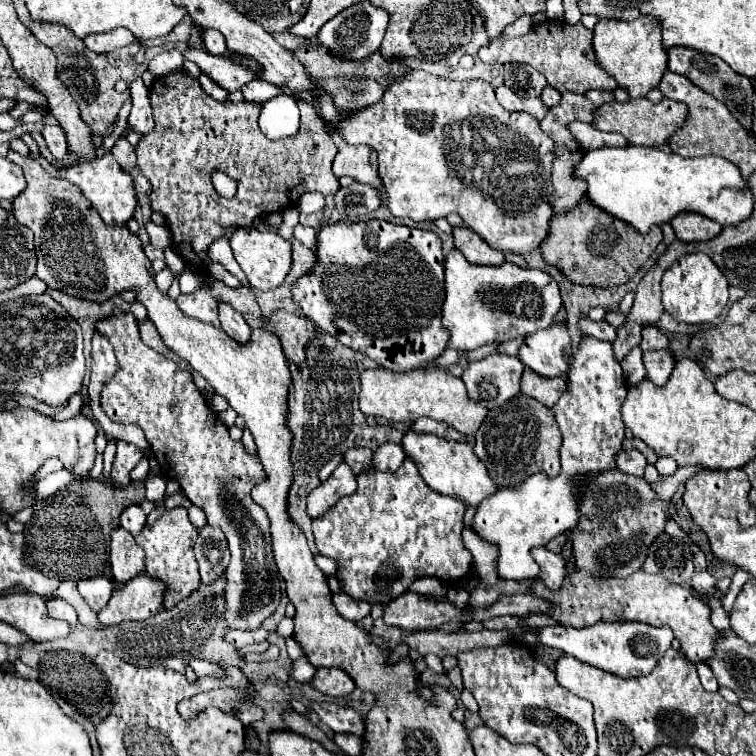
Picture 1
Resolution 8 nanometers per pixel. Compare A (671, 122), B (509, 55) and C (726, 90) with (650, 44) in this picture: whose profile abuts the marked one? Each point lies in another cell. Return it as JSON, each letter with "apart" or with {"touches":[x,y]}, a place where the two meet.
{"A":{"touches":[637,97]},"B":{"touches":[599,64]},"C":{"touches":[667,59]}}

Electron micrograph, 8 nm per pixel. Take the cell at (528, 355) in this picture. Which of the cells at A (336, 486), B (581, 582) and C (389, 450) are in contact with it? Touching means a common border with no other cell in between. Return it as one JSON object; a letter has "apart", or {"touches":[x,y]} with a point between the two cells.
{"A":"apart","B":"apart","C":"apart"}

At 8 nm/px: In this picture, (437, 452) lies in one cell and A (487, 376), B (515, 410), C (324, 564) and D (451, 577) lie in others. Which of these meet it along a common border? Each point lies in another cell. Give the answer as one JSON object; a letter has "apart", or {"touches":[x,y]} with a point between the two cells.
{"A":"apart","B":{"touches":[483,465]},"C":"apart","D":{"touches":[429,486]}}

